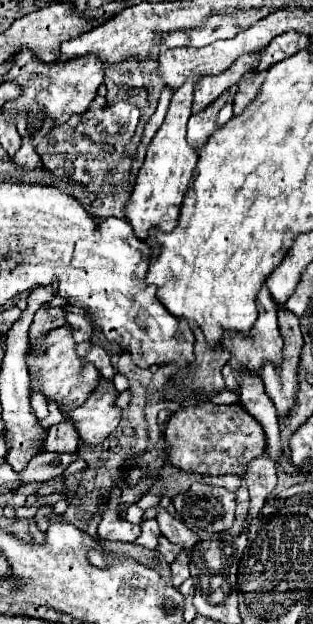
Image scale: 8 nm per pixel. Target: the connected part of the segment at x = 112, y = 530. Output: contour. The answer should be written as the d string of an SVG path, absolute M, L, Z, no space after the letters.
M120 476L115 481L110 492L104 517L102 517L100 527L98 527L98 539L100 539L100 541L132 543L132 541L136 541L136 537L140 535L140 525L134 525L134 523L128 523L128 521L120 521L120 519L118 519L117 507L121 493L118 483L121 483L123 480L124 478Z

